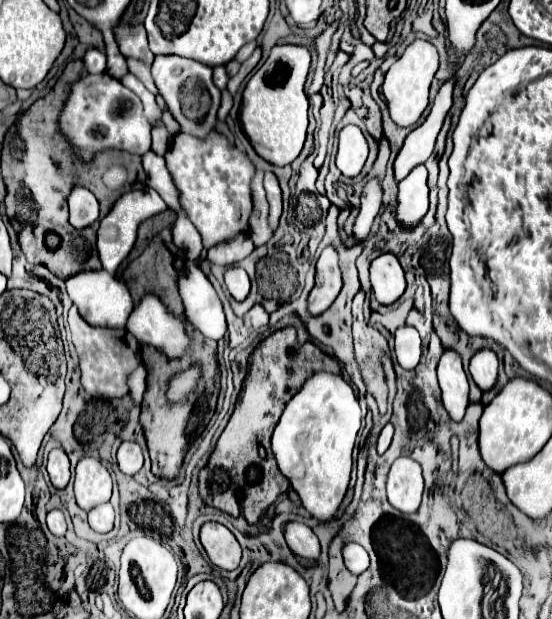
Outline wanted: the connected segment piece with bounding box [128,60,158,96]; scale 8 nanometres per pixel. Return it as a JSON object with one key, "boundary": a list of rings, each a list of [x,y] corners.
{"boundary":[[[128,60],[128,68],[130,68],[130,72],[132,72],[138,80],[144,82],[144,86],[146,86],[152,94],[158,96],[158,88],[156,88],[156,84],[154,84],[154,80],[152,80],[152,76],[150,76],[150,68],[148,68],[144,62]]]}

